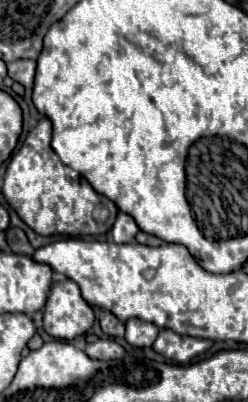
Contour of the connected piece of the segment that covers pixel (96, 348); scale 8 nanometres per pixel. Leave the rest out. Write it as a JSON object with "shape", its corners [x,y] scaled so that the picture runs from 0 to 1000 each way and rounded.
{"shape":[[[387,846],[371,856],[347,856],[339,876],[387,896],[476,896],[508,886],[508,871],[460,846]]]}

